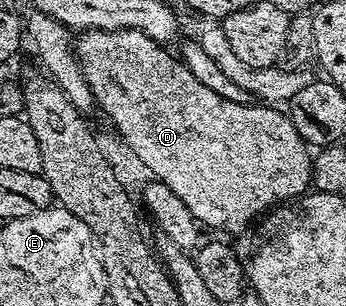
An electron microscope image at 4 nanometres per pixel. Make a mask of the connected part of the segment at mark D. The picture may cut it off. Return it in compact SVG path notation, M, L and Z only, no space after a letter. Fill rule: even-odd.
M83 31L76 39L76 54L82 65L82 75L88 81L88 85L94 94L94 102L97 110L103 111L110 118L112 126L118 130L118 135L130 146L130 151L151 171L153 178L159 183L168 185L188 210L192 217L203 228L215 227L218 231L242 231L250 222L266 214L267 211L289 201L298 198L299 195L307 194L310 182L310 164L312 162L312 151L306 142L296 133L296 125L292 125L289 114L282 115L277 106L255 105L250 103L237 103L234 99L221 99L206 83L201 83L184 64L169 55L167 48L158 44L146 35L138 32L110 32L110 31Z

